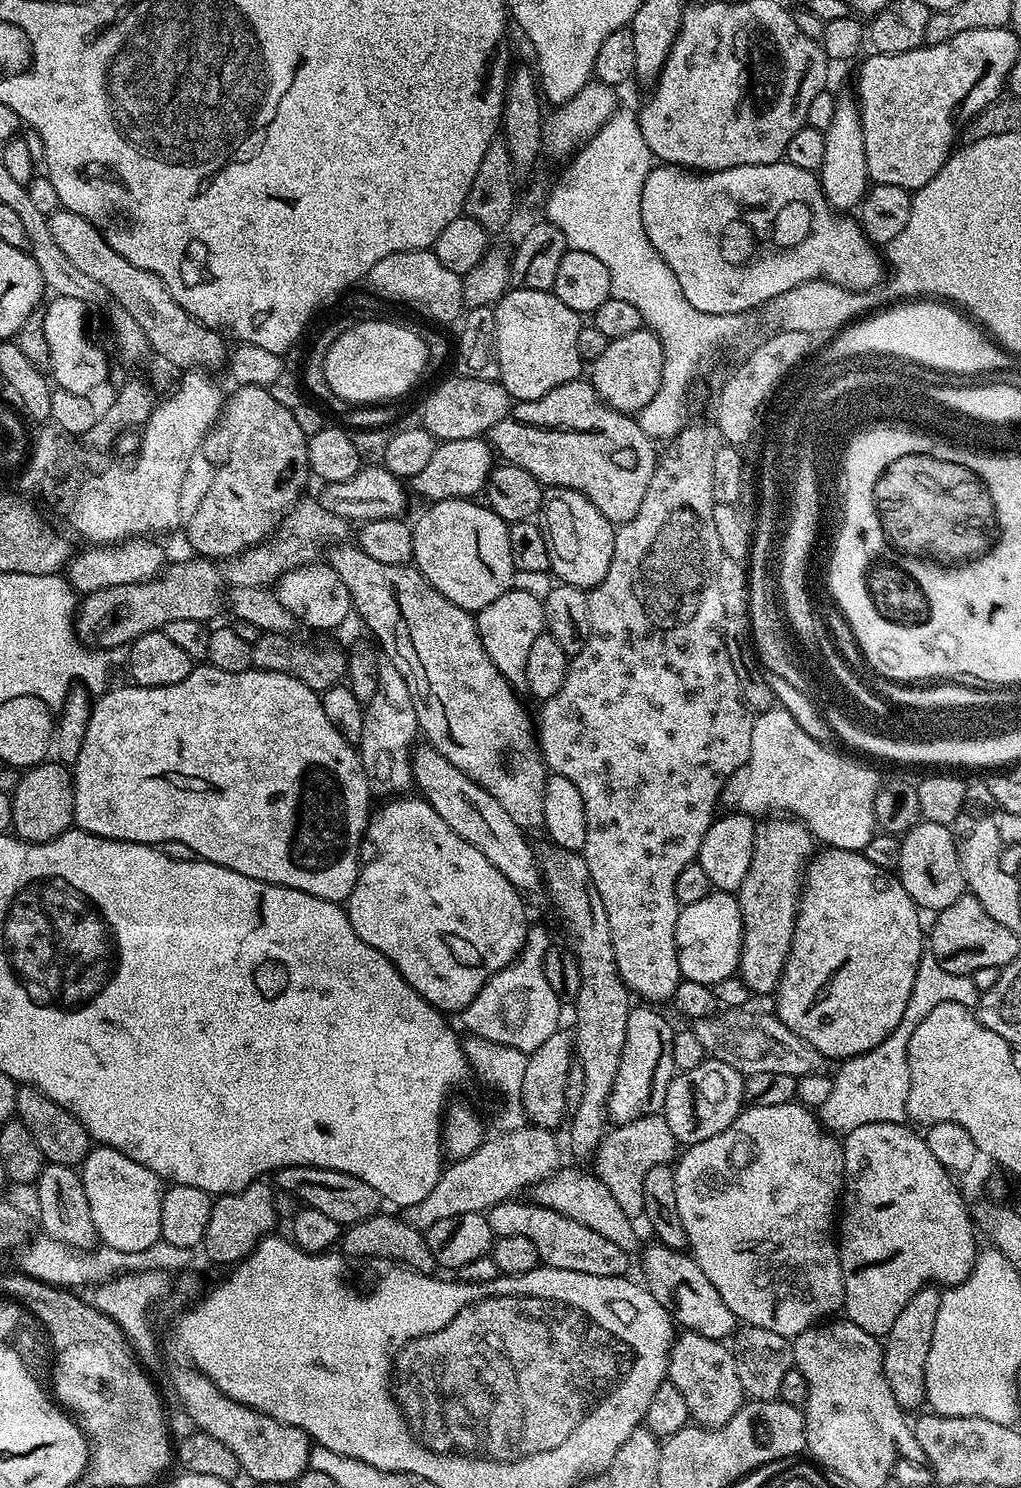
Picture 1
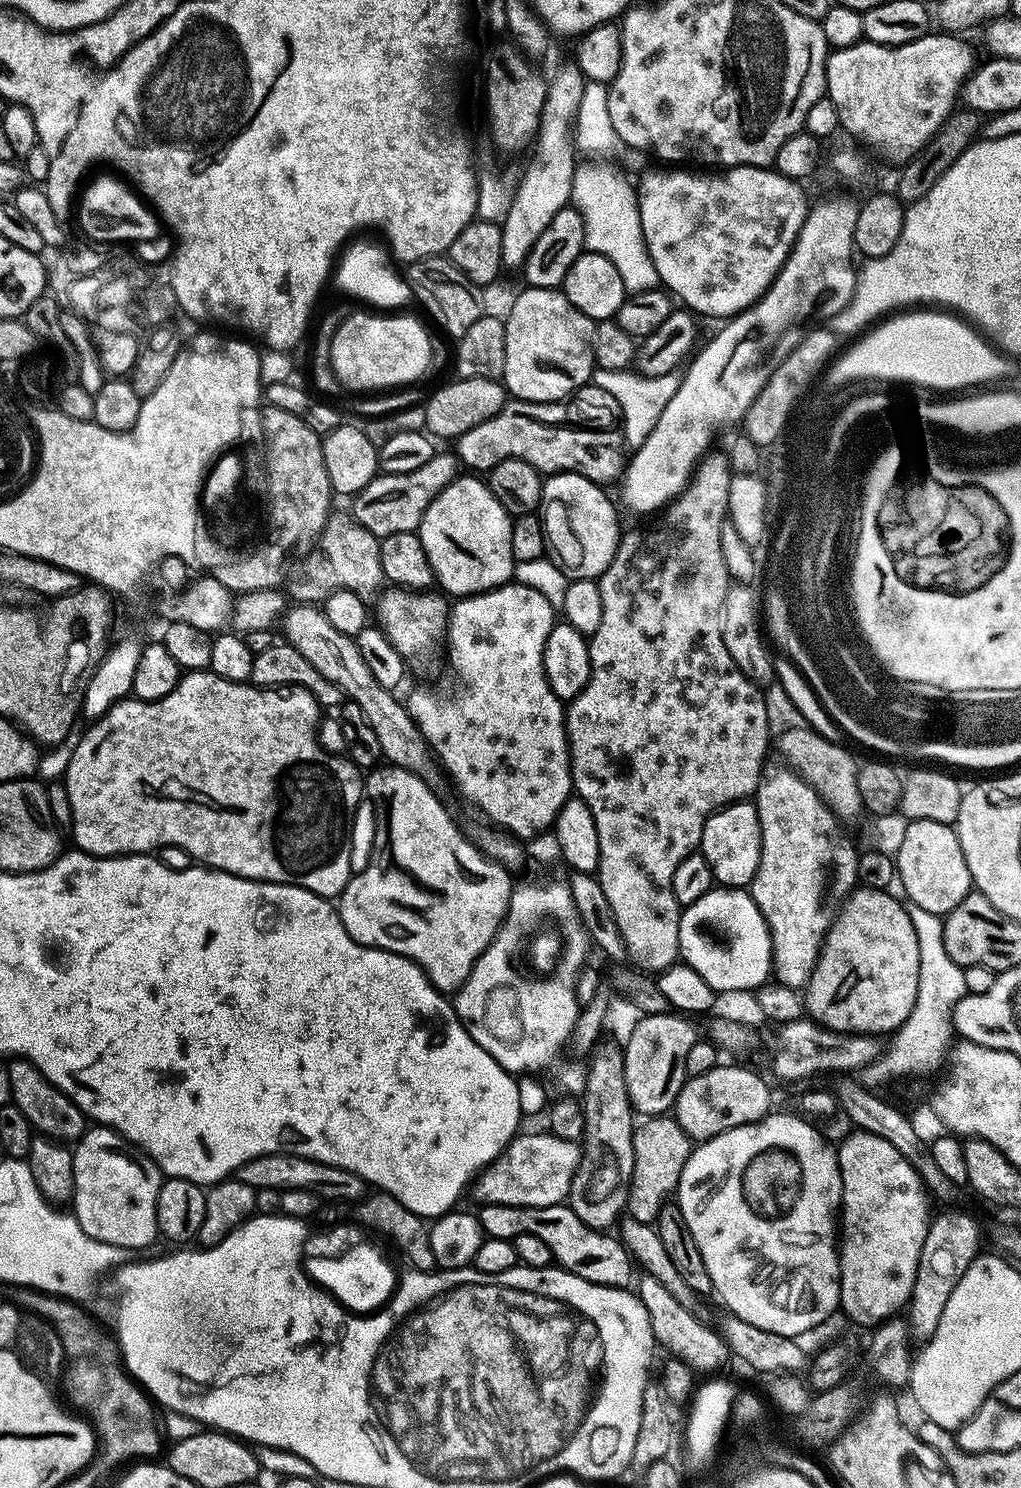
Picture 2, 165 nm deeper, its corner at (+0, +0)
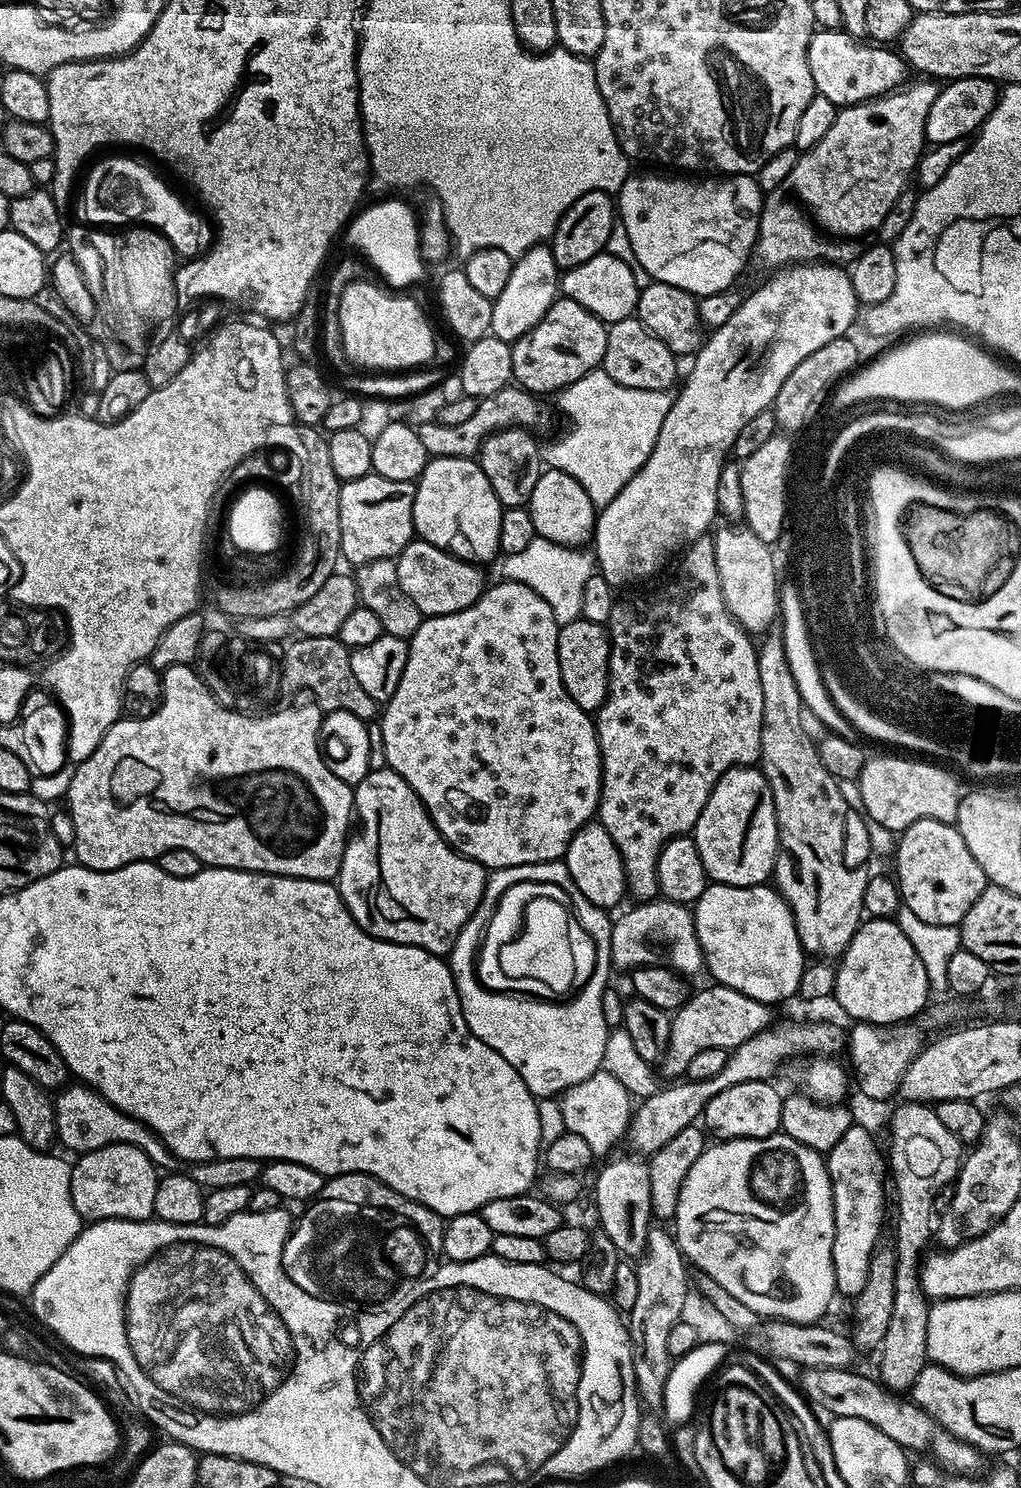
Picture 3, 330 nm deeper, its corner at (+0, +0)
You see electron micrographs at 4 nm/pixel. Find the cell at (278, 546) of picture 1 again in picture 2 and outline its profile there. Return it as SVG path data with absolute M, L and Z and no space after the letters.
M329 515L328 525L325 526L320 539L316 541L315 548L303 557L301 564L304 565L300 568L300 577L293 582L292 592L290 591L293 601L323 602L335 592L353 592L368 602L371 601L372 595L375 597L381 591L380 587L385 587L380 557L381 537L370 534L353 520L351 515L336 515Z

